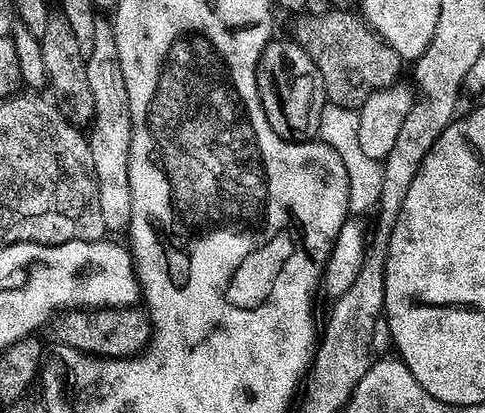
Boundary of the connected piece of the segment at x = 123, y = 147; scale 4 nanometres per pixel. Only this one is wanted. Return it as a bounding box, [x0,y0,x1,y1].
[85,18,133,232]

